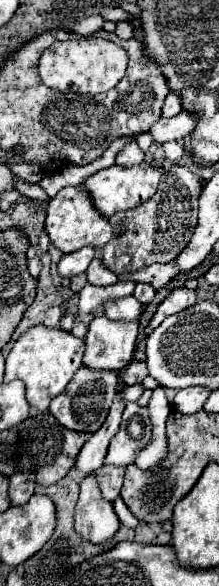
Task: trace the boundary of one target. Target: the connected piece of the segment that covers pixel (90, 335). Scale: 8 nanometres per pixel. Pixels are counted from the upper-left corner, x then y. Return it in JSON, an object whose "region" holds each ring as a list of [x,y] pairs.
{"region":[[[103,313],[95,315],[93,321],[89,323],[87,335],[85,335],[85,357],[83,363],[93,369],[123,369],[133,355],[135,349],[135,339],[138,337],[140,321],[131,321],[130,323],[119,323],[107,319]]]}

